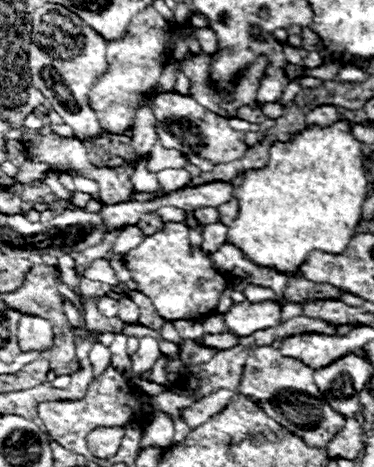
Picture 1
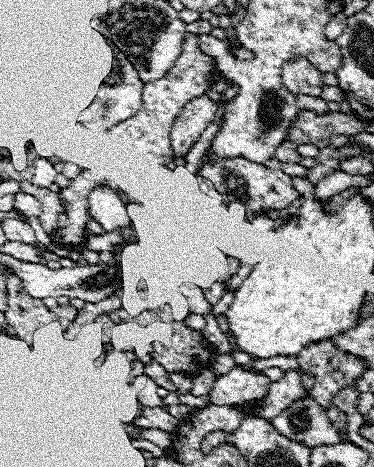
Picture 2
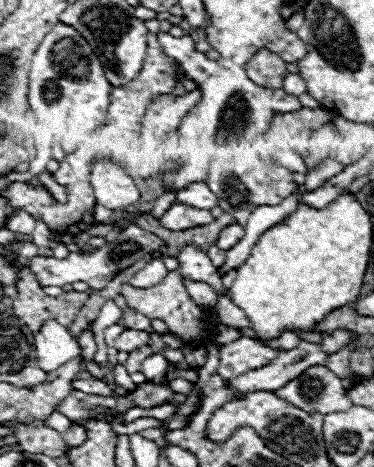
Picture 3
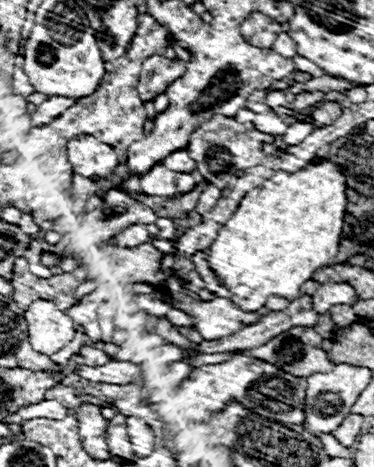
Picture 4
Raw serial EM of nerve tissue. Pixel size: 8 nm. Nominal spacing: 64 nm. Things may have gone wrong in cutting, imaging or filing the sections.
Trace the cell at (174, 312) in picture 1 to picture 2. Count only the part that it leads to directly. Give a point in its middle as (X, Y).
(178, 349)

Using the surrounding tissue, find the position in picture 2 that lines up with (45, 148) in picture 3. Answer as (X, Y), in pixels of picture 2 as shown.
(43, 173)

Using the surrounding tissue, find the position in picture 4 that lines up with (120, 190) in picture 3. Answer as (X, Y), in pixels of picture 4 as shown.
(97, 156)

